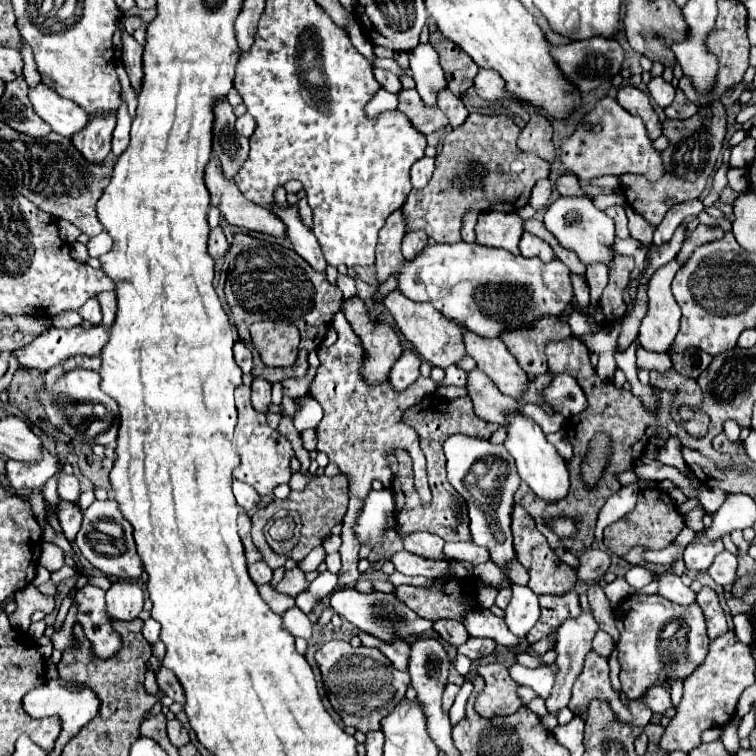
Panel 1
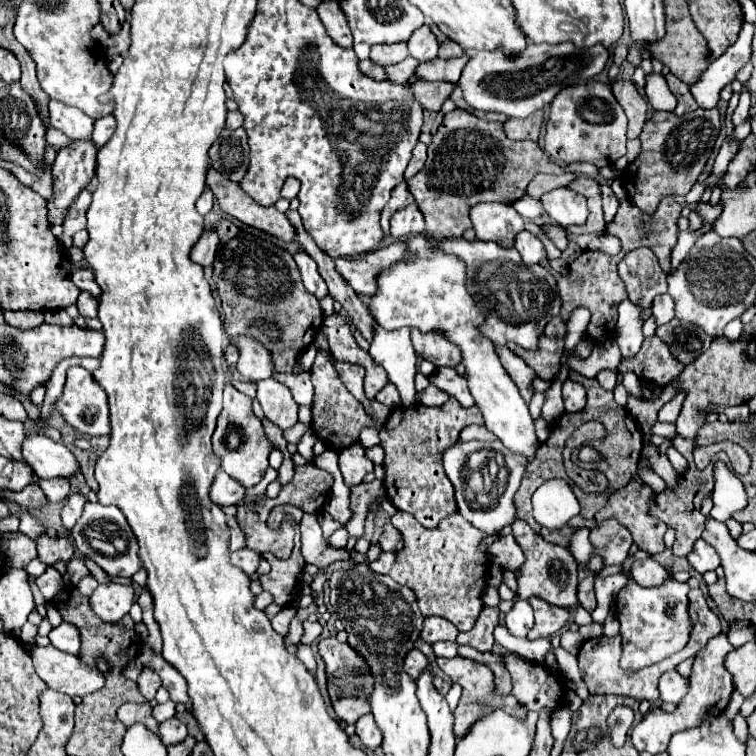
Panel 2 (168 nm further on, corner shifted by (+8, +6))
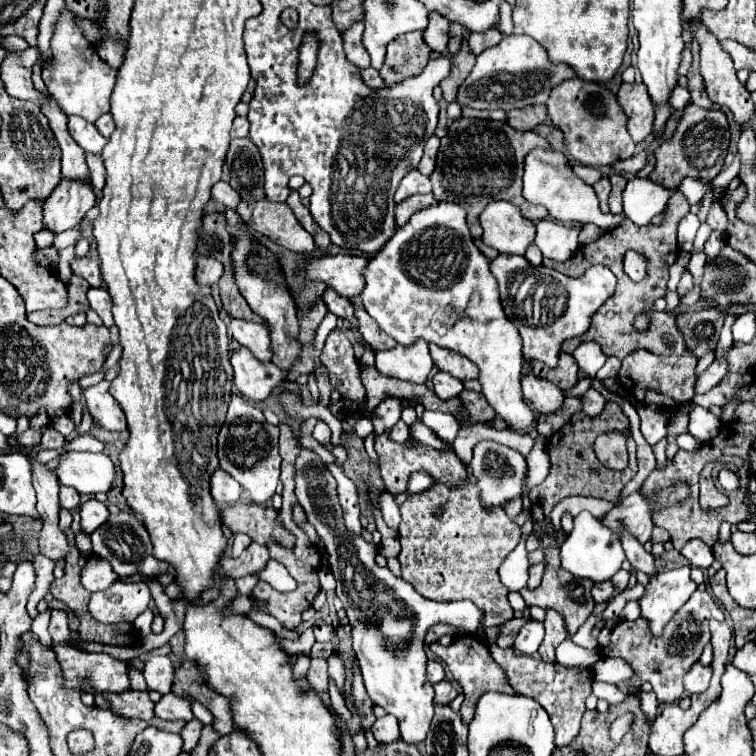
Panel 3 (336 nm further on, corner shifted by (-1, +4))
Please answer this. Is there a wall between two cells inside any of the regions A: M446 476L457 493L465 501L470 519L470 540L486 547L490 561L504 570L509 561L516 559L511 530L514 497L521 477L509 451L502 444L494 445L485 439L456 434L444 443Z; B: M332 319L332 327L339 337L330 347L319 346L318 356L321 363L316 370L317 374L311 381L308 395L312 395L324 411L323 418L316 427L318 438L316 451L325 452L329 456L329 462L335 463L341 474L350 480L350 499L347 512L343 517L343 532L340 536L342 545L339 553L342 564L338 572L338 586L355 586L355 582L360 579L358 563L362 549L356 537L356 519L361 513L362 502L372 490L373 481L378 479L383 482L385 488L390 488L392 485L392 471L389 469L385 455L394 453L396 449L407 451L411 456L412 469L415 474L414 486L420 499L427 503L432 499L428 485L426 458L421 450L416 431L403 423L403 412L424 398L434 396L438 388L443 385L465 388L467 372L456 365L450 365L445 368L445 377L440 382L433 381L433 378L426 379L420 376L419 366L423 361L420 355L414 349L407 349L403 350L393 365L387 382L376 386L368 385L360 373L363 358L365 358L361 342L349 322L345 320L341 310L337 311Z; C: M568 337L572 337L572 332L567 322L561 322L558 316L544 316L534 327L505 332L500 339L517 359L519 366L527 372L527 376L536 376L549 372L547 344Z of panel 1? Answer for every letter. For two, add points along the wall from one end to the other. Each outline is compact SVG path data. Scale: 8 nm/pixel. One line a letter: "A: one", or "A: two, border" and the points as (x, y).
A: one
B: two, border (420, 376), (401, 391), (395, 390), (389, 384), (388, 379)
C: one

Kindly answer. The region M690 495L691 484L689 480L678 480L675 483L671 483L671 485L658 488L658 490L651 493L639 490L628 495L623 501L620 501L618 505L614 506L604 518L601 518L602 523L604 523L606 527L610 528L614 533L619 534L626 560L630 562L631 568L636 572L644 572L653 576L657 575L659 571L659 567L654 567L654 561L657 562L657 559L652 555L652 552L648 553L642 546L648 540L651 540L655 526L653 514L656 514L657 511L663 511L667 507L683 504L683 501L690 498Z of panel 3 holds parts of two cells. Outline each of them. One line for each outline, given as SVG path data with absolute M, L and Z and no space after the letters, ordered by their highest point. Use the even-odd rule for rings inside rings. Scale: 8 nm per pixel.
M678 480L651 493L639 490L620 501L601 520L616 534L619 534L622 528L627 528L631 535L644 544L651 540L655 526L653 514L667 507L683 504L690 495L689 480Z
M622 528L619 532L619 539L622 544L626 560L630 562L631 568L636 572L644 572L650 576L657 575L659 567L654 567L654 561L657 559L651 553L648 553L634 535L631 535L627 528Z

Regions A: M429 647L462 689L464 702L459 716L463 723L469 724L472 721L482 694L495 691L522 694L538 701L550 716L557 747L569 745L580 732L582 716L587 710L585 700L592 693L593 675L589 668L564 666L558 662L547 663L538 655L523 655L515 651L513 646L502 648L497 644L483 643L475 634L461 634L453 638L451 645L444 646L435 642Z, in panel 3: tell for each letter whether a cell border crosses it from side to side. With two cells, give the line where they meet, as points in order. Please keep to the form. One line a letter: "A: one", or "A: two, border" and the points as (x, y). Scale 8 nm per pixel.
A: two, border (489, 644), (488, 648), (491, 657), (501, 668), (509, 686), (515, 693)

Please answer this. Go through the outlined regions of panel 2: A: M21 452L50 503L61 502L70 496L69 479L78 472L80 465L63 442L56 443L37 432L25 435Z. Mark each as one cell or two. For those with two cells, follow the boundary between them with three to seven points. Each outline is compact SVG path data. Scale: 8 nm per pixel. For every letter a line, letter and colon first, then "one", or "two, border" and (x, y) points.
A: two, border (69, 478), (55, 476), (37, 480)

